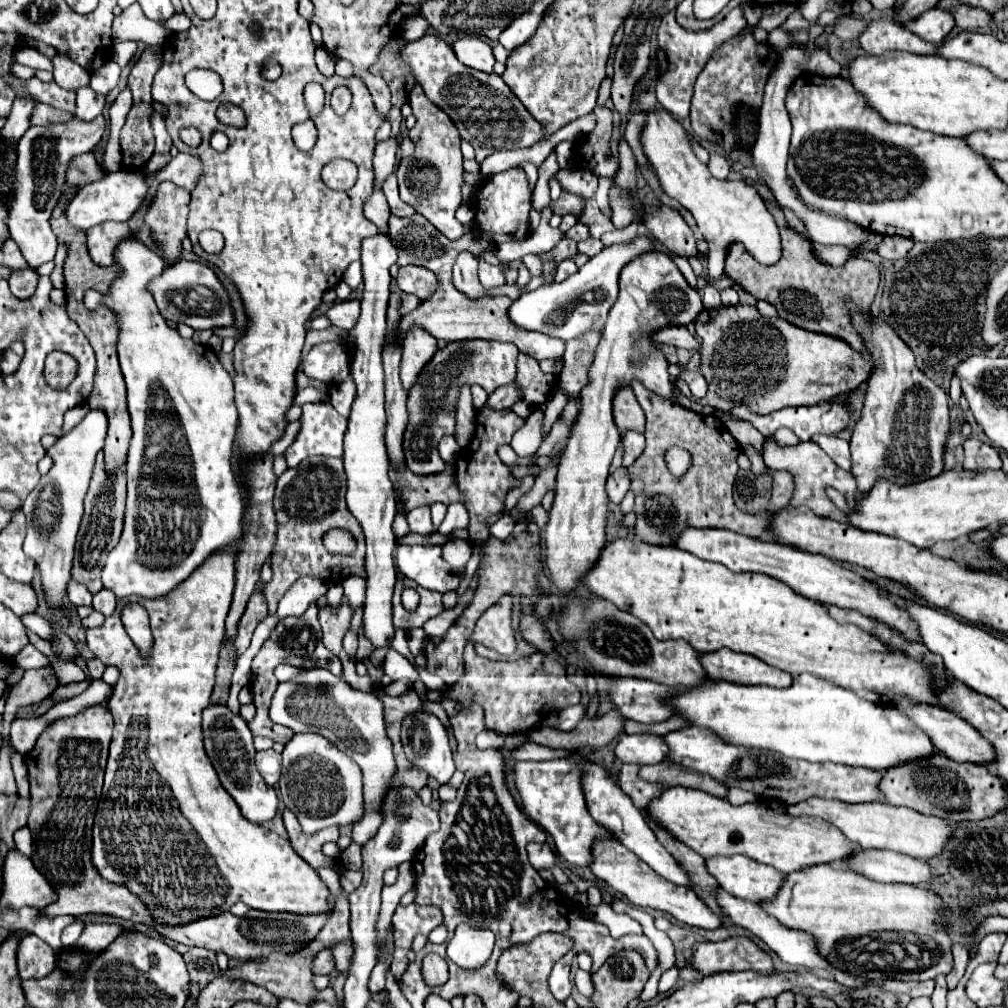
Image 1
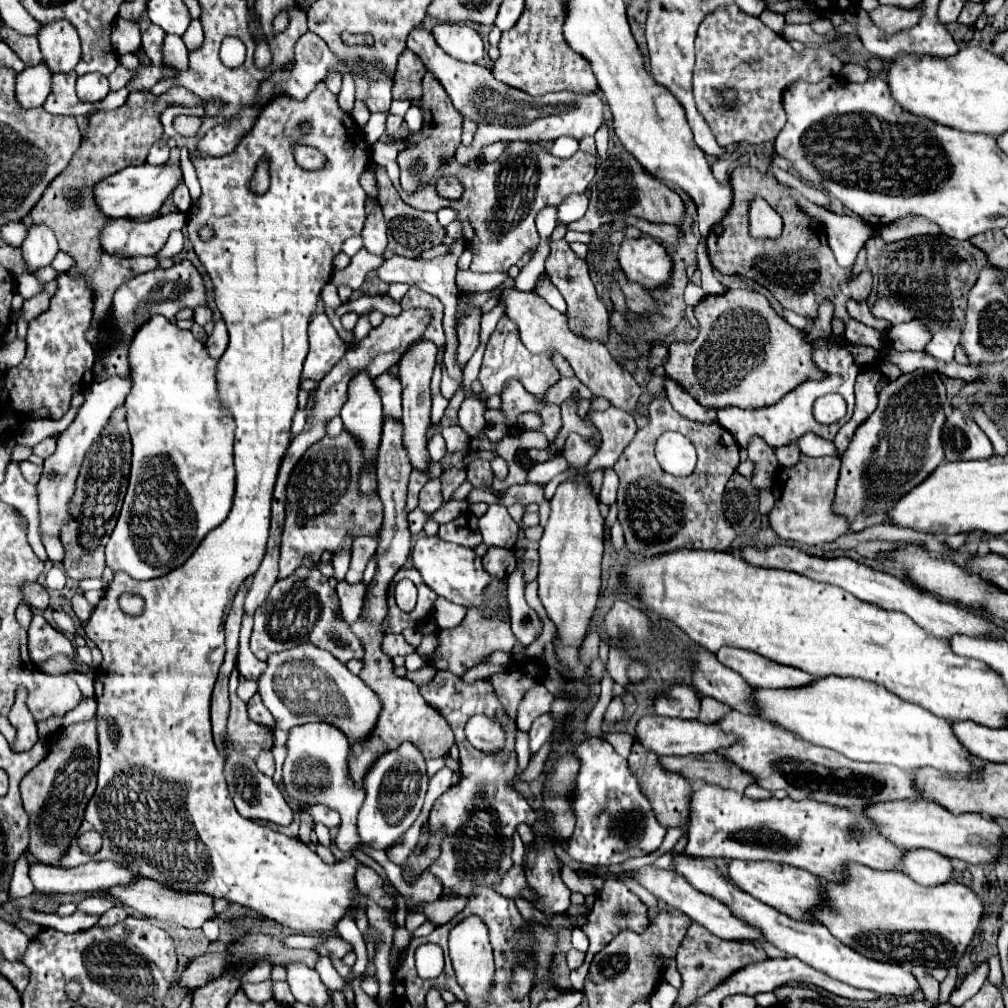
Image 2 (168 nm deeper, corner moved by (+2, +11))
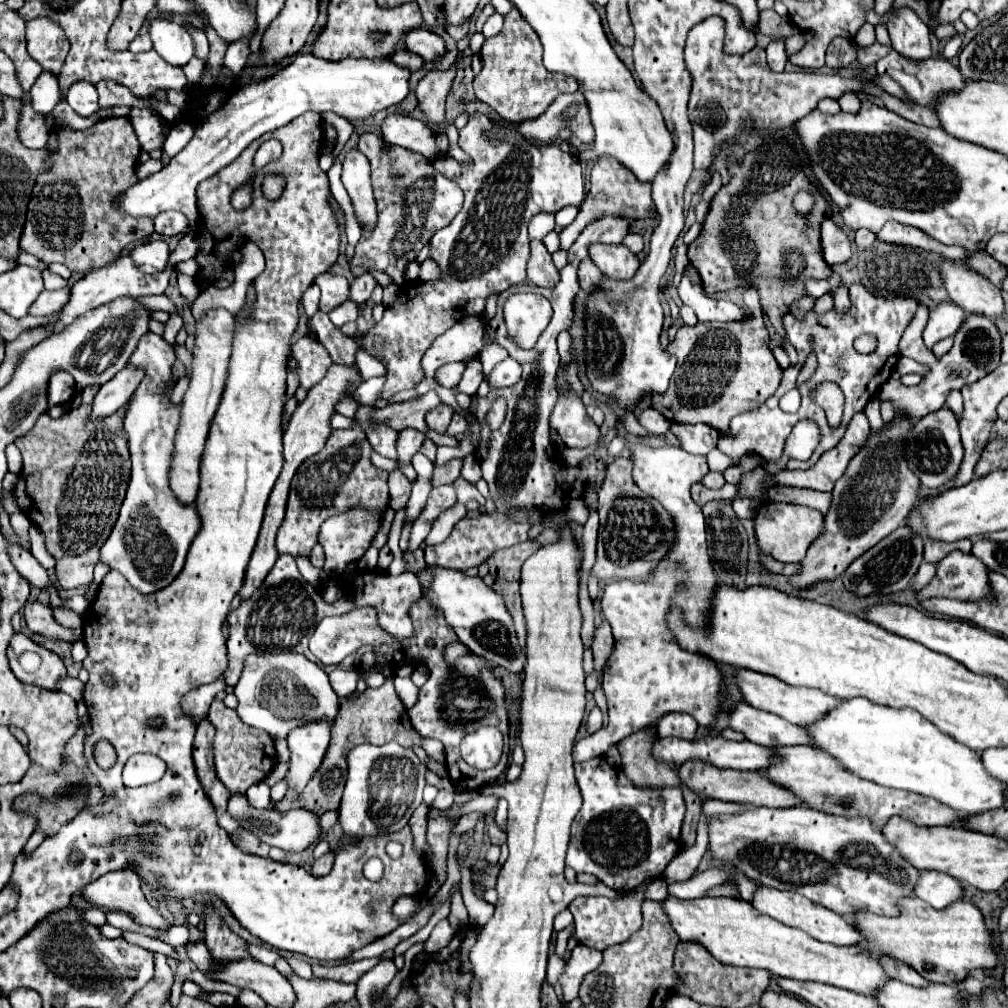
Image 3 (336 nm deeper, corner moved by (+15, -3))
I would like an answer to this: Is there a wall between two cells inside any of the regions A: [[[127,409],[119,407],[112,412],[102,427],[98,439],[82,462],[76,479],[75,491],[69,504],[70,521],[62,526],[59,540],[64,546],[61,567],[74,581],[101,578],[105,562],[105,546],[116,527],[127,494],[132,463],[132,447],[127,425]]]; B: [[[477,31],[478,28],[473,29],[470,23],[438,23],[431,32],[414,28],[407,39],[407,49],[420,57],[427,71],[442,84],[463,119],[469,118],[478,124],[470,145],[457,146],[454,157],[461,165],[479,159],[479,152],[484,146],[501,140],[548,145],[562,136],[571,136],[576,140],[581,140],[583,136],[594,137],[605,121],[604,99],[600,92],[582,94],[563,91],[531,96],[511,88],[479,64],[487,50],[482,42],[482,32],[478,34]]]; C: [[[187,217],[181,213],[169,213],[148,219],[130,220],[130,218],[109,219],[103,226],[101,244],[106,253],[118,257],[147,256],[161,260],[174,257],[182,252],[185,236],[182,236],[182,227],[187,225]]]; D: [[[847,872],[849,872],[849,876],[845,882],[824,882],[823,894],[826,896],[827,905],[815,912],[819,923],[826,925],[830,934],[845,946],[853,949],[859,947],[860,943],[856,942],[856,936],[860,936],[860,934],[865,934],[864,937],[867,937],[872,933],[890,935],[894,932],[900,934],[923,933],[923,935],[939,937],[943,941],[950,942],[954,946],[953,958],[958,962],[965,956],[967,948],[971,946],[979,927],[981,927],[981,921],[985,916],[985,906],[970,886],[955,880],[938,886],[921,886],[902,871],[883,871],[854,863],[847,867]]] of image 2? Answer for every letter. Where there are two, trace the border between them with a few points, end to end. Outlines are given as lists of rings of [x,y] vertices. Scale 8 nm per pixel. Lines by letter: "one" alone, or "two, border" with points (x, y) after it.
A: one
B: two, border (431, 32), (430, 34), (434, 40), (449, 55), (460, 61), (478, 63)
C: two, border (180, 231), (175, 229), (169, 235), (161, 250), (154, 256)
D: one

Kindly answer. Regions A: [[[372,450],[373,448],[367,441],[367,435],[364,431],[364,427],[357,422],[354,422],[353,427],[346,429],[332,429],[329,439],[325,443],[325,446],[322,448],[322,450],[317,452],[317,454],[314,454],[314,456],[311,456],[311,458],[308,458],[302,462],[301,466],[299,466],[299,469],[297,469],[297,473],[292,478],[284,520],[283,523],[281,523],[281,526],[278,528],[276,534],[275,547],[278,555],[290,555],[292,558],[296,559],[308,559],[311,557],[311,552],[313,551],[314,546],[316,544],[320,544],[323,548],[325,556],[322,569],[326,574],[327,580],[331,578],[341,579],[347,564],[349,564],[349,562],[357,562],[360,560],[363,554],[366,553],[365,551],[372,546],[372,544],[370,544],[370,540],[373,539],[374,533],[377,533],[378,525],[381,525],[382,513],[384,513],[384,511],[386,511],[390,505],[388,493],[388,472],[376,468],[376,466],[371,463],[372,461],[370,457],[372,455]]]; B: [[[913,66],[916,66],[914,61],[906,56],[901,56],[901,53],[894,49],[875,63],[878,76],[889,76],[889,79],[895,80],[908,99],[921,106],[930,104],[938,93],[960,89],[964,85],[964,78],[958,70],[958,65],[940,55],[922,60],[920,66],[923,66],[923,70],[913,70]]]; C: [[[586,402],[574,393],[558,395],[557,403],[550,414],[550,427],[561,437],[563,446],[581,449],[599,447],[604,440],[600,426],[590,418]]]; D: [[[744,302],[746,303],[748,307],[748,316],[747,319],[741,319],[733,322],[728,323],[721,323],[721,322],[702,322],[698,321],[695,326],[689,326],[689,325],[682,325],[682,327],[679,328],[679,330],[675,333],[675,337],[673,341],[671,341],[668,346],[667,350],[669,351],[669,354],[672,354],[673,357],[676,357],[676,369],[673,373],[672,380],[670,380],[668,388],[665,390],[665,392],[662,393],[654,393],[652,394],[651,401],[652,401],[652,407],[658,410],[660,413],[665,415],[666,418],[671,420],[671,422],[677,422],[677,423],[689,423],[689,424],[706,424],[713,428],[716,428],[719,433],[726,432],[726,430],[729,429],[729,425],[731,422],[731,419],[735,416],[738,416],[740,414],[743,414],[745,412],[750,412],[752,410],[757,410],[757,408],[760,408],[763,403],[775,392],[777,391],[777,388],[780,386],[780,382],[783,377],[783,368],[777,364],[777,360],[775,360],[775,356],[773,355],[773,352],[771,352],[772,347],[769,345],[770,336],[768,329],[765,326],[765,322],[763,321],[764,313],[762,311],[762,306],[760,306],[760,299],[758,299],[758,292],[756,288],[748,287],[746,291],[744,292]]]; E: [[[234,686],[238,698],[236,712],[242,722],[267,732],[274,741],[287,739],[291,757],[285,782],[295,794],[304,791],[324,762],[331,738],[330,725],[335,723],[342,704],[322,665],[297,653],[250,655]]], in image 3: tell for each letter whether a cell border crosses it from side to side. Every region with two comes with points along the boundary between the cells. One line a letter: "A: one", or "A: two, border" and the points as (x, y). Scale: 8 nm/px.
A: two, border (381, 513), (356, 506), (327, 517), (319, 526), (318, 543)
B: one
C: one
D: one
E: two, border (330, 724), (325, 719), (304, 723), (294, 728), (287, 738)

